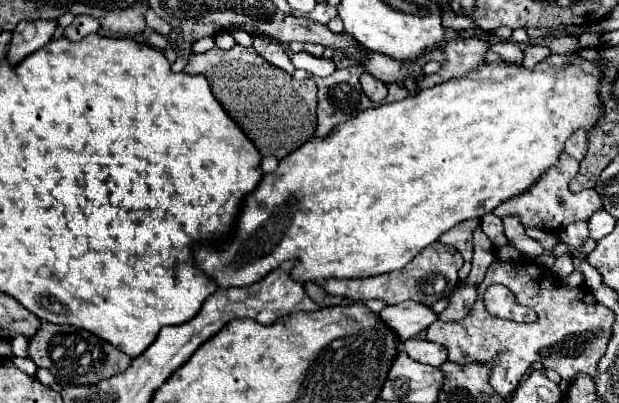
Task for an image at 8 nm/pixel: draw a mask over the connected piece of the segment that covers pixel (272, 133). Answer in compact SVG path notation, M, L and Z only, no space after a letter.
M234 45L228 51L214 47L206 53L190 55L184 73L204 75L208 79L218 103L256 145L262 157L274 155L282 159L314 137L318 105L316 83L312 79L296 81L286 71L264 61L250 47Z

